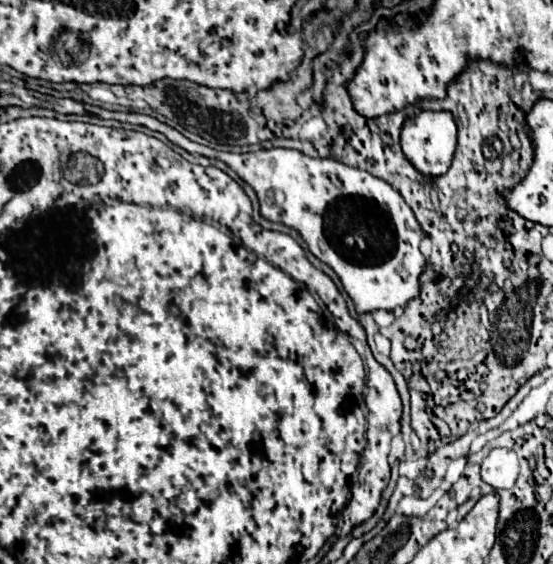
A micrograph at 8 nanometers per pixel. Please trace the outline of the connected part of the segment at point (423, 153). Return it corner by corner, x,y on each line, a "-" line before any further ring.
421,111
407,117
401,127
401,149
407,161
425,177
437,179
445,175
453,163
457,149
457,123
451,111

